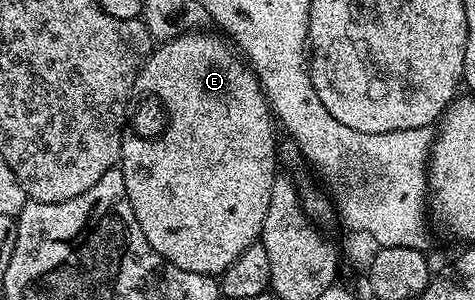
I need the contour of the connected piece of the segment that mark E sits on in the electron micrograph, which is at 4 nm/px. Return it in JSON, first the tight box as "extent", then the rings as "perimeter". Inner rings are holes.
{"extent":[119,31,279,275],"perimeter":[[[209,31],[181,33],[175,39],[158,44],[150,53],[145,66],[139,71],[135,89],[137,93],[153,89],[153,93],[161,93],[161,97],[169,101],[169,109],[173,109],[173,129],[169,129],[169,137],[165,137],[165,141],[157,141],[157,145],[139,139],[131,131],[126,132],[121,138],[119,168],[123,171],[123,183],[127,183],[127,199],[135,211],[135,219],[139,219],[139,227],[143,227],[143,235],[147,235],[147,243],[151,243],[154,251],[163,255],[163,259],[175,263],[175,267],[183,267],[183,271],[219,275],[231,267],[231,263],[235,263],[235,259],[239,259],[247,247],[258,244],[263,231],[263,218],[267,216],[267,207],[271,207],[271,187],[279,175],[279,136],[265,90],[261,88],[261,80],[247,64],[246,58],[224,36],[216,37],[213,33],[205,32]]]}

